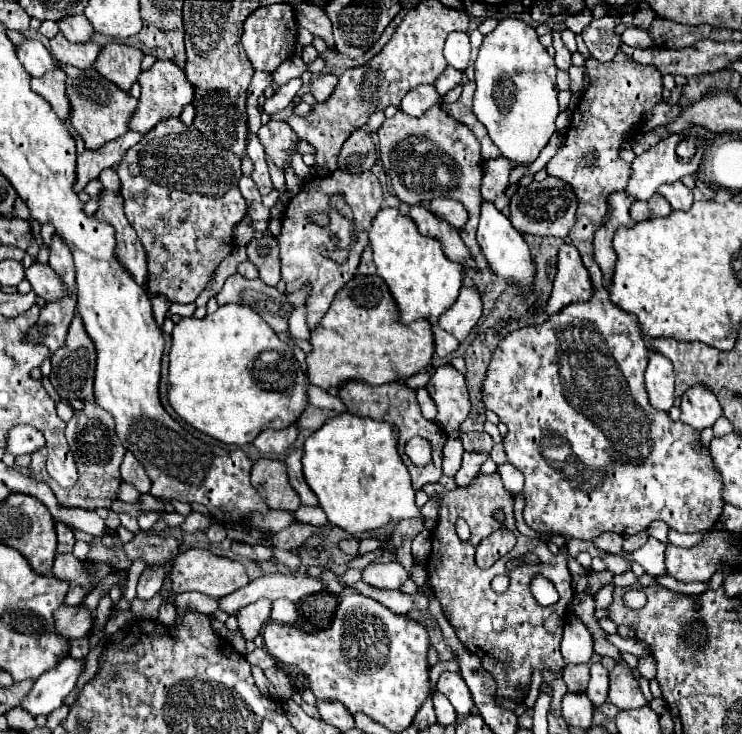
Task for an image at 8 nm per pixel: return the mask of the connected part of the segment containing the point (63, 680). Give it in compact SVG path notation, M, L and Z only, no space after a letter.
M66 657L54 669L42 673L42 677L38 677L34 687L30 689L30 693L22 699L22 709L26 709L32 717L48 715L54 709L58 709L64 697L74 689L82 665L84 661Z

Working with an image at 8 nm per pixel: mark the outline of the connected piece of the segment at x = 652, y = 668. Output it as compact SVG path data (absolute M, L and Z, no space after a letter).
M648 655L648 657L638 659L638 671L640 671L640 675L644 675L648 679L654 679L656 677L656 661L654 661L654 657Z

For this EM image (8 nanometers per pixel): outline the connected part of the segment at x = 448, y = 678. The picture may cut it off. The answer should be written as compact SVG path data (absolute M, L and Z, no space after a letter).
M450 671L442 673L440 681L438 681L438 691L450 699L450 703L458 715L468 715L472 711L472 707L474 707L472 695L470 695L466 683L462 681L460 673L450 673Z

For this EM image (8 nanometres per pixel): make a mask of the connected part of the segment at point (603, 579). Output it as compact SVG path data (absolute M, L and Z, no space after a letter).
M608 570L599 573L592 573L588 576L588 585L586 592L590 595L595 595L599 589L612 583L614 574Z

